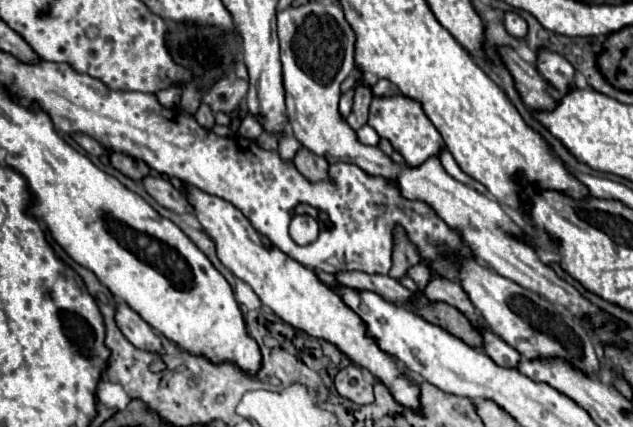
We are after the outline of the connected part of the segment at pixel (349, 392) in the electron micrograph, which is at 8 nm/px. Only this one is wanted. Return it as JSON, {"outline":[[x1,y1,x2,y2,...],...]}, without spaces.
{"outline":[[360,366,342,368,334,378,336,390,340,396,352,400,354,404,370,404,372,402,372,378]]}

